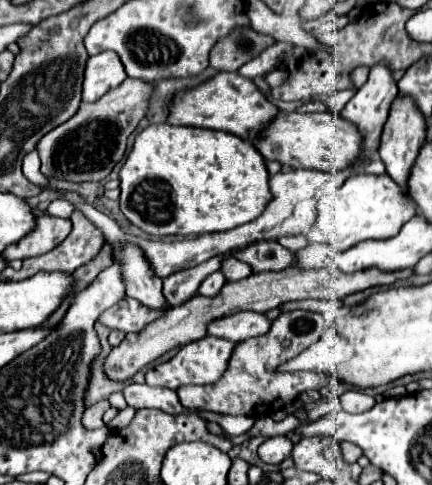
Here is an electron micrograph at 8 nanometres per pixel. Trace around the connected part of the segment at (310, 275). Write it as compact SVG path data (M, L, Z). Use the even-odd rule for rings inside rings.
M292 268L290 272L264 272L264 274L252 274L244 280L238 282L228 282L222 292L214 298L206 298L206 296L194 296L190 298L186 304L180 306L172 306L168 308L158 320L150 322L142 332L138 334L126 334L126 338L122 340L120 346L112 348L110 354L104 360L104 374L114 380L114 382L124 382L128 378L132 378L140 368L144 368L146 364L154 362L156 358L160 358L162 354L170 352L172 348L180 348L186 346L194 340L200 340L202 336L208 336L208 324L224 318L224 316L232 316L236 312L244 312L244 310L252 310L258 314L264 314L268 310L274 310L278 306L282 306L284 302L294 302L294 300L306 300L306 298L314 298L314 300L330 300L330 302L342 302L346 296L362 292L366 288L372 286L390 286L396 280L406 280L414 274L414 268L404 268L404 270L396 270L396 272L384 272L380 268L366 268L362 272L352 272L346 274L340 268Z

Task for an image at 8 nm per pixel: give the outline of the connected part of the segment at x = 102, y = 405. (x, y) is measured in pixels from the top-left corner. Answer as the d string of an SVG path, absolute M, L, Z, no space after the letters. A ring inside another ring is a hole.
M102 400L86 409L82 417L84 427L88 430L103 427L102 417L109 408L109 401Z

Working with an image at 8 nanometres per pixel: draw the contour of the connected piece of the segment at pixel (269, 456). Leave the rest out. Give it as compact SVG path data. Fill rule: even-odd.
M274 436L268 438L260 448L258 448L258 456L262 462L278 466L282 464L292 452L292 442L286 436Z

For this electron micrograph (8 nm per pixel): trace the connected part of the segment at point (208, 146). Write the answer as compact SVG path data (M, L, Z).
M152 124L136 136L134 148L120 170L120 210L140 230L152 236L190 236L224 232L258 218L274 198L260 152L246 140L218 130Z

